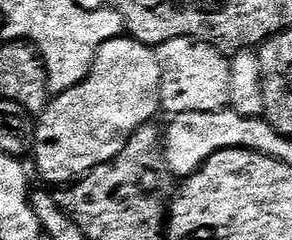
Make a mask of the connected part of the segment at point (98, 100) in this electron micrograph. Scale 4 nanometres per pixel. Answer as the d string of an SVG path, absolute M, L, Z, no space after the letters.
M129 34L115 36L99 47L89 74L80 84L52 95L47 101L47 109L37 118L35 126L33 161L39 167L45 183L55 184L54 186L73 184L86 172L117 158L131 135L141 126L152 123L156 119L154 116L160 115L162 107L158 51Z

